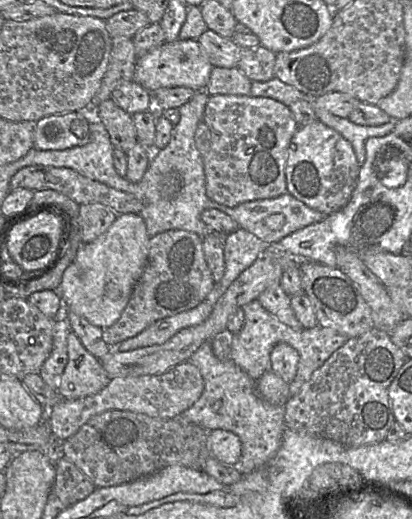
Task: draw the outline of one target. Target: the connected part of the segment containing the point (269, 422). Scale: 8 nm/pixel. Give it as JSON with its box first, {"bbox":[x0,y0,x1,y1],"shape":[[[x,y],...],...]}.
{"bbox":[173,340,285,474],"shape":[[[211,340],[205,341],[189,358],[204,380],[200,398],[187,410],[173,419],[179,419],[183,426],[196,424],[207,431],[223,429],[235,433],[241,440],[242,453],[238,464],[241,474],[248,474],[262,467],[279,450],[285,425],[285,407],[273,406],[259,397],[255,381],[232,360],[220,361],[213,353]]]}

